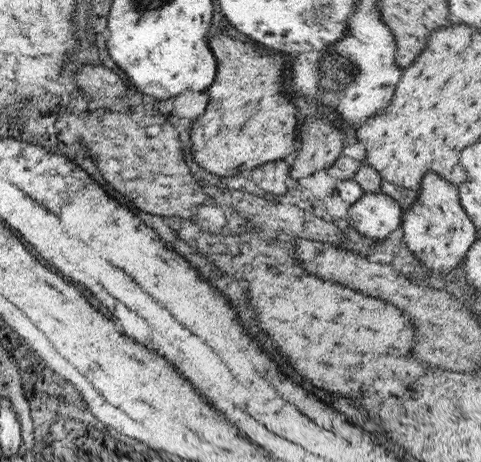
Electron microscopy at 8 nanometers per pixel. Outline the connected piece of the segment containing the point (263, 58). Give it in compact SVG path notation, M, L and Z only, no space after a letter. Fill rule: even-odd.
M211 32L208 45L216 63L215 78L205 91L209 99L203 115L196 117L190 127L191 147L187 149L205 172L232 181L243 169L281 160L299 145L295 136L296 111L283 91L284 54L277 57L275 50Z

